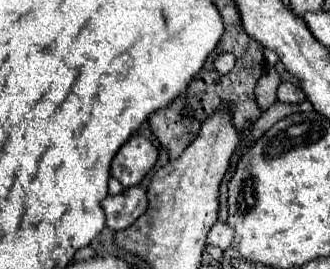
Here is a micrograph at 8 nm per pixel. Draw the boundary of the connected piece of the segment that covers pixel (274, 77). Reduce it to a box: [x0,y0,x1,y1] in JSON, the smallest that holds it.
[257,67,281,109]

